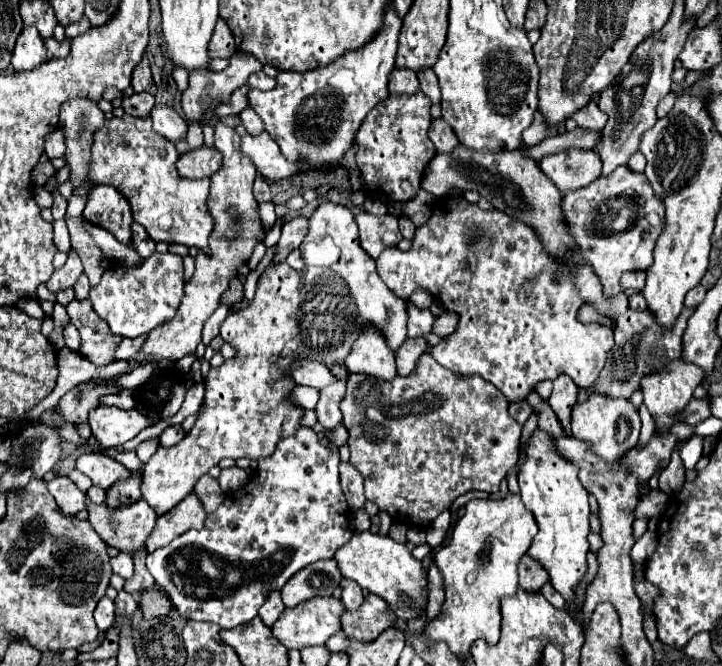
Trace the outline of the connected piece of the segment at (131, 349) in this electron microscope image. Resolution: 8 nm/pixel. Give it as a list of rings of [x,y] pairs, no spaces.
[[[143,337],[123,339],[121,345],[119,345],[119,349],[115,351],[115,359],[121,361],[121,359],[127,359],[127,357],[133,357],[139,351],[139,345],[143,345]]]

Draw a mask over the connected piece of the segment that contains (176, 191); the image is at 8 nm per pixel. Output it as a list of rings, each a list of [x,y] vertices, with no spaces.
[[[123,115],[107,119],[105,125],[95,131],[89,175],[85,185],[77,187],[69,197],[67,215],[81,217],[89,191],[97,185],[111,185],[129,201],[135,223],[143,225],[153,241],[197,247],[199,251],[211,255],[209,235],[215,229],[215,221],[207,207],[209,179],[183,179],[175,169],[177,159],[179,155],[175,145],[159,133],[155,137],[149,117],[141,119]]]

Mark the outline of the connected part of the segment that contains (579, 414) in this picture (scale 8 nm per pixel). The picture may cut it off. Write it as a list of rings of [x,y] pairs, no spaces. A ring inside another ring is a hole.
[[[591,393],[583,403],[577,403],[573,407],[573,437],[575,439],[587,439],[593,443],[593,449],[597,455],[601,455],[607,463],[613,463],[621,457],[621,453],[629,451],[639,441],[641,431],[641,419],[639,411],[633,407],[629,399],[615,399],[601,393]]]

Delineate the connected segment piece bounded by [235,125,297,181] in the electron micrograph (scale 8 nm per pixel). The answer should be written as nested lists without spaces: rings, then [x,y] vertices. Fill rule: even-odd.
[[[239,125],[235,129],[241,135],[243,153],[255,163],[255,167],[261,171],[261,175],[265,179],[281,181],[281,179],[287,179],[297,173],[297,167],[279,153],[279,145],[275,145],[275,141],[269,137],[269,133],[251,137],[249,133],[245,133],[243,125]]]

